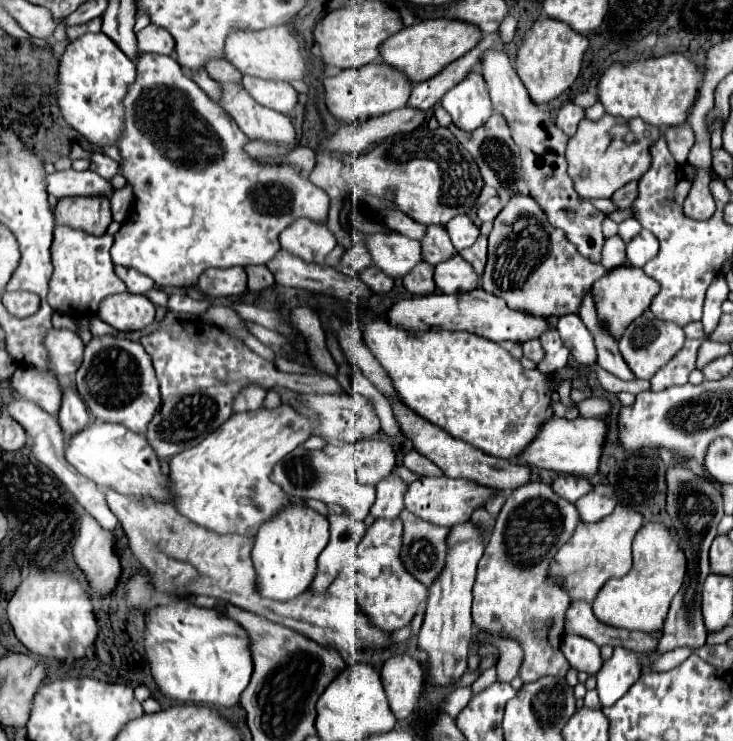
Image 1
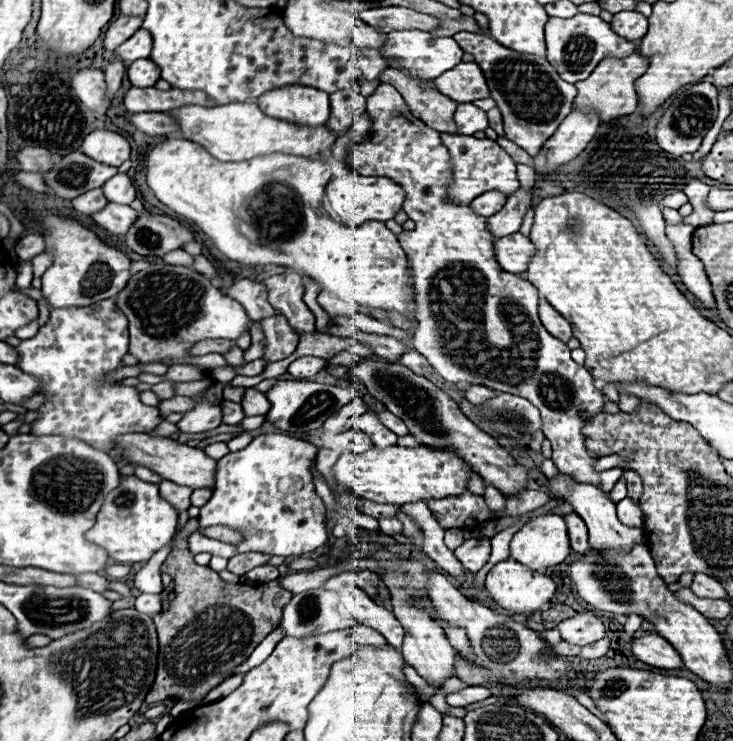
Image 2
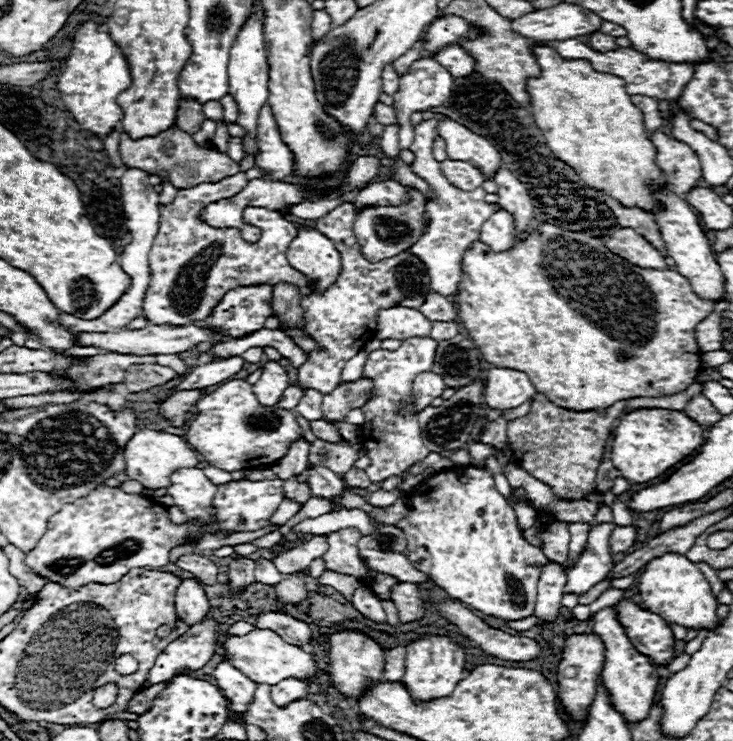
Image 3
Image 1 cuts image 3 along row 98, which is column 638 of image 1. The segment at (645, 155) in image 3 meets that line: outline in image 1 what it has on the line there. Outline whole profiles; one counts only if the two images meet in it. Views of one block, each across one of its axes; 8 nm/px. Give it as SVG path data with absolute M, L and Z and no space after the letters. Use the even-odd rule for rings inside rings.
M648 522L638 530L638 534L634 536L632 552L632 570L622 578L606 582L596 596L592 610L596 618L608 626L654 634L662 630L668 606L682 586L682 578L686 574L686 558L680 546L672 540L666 526L660 522Z

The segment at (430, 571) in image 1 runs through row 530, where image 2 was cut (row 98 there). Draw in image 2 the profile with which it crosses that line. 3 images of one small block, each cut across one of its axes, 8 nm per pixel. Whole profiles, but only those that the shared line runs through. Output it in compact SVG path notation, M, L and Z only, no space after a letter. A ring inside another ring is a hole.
M388 66L378 80L392 84L402 94L412 114L420 118L426 126L438 132L456 134L456 124L452 118L458 104L454 100L440 94L436 88L424 88L418 80L412 80L410 76L402 74L402 70L392 66Z

